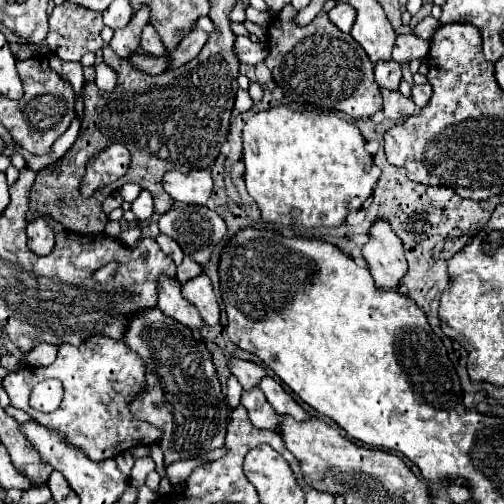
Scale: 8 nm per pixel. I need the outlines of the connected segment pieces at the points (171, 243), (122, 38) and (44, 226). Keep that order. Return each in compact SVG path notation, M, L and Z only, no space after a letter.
M160 233L158 237L156 237L156 243L160 245L160 249L166 253L166 255L170 255L172 257L172 261L176 263L176 265L180 265L182 263L182 249L178 247L178 243L174 241L174 239L170 239L168 235L164 235L164 233Z
M142 7L140 11L134 13L134 17L130 19L130 23L124 29L114 31L110 47L114 49L114 53L118 57L128 59L140 47L140 33L142 33L144 25L148 25L148 17L150 17L148 7Z
M36 217L28 221L28 247L36 251L36 255L48 255L54 249L54 231L44 217Z

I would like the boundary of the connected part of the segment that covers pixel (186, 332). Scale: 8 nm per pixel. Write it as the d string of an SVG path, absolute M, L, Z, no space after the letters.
M158 307L132 317L126 333L124 343L146 363L146 389L132 401L130 409L134 417L162 429L160 447L166 465L222 447L228 407L208 345L198 341L188 327L162 315Z

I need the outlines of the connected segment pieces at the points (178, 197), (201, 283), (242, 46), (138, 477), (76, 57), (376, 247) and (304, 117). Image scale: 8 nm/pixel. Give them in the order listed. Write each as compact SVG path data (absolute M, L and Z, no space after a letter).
M198 169L190 173L170 171L162 179L162 187L178 203L206 205L212 193L212 177L208 169Z
M200 273L192 281L184 283L182 285L182 295L184 295L184 299L188 299L198 309L198 313L204 319L206 325L218 325L220 323L218 299L214 295L214 289L212 289L212 283L210 283L208 275Z
M236 37L234 51L236 51L238 59L248 65L258 65L268 55L268 49L262 43L252 43L248 37Z
M149 456L136 459L130 475L130 485L136 488L144 485L147 475L154 471L155 467L155 462Z
M66 1L50 15L46 45L62 61L80 61L86 51L102 49L102 27L102 13Z
M386 219L372 223L368 231L368 243L362 247L362 255L378 287L396 289L400 285L408 265L404 259L402 243Z
M278 105L256 113L244 125L244 163L246 189L260 207L266 223L304 225L304 227L336 227L346 221L350 211L358 211L372 195L380 177L380 169L364 149L364 137L358 127L326 113L300 113L286 105Z

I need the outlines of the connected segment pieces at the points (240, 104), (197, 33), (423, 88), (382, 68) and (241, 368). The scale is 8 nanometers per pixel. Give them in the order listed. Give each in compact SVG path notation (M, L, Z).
M239 88L236 93L234 113L244 113L244 111L248 111L252 105L254 105L254 101L252 101L252 97L248 95L248 91L244 91L244 89Z
M192 29L184 37L184 41L178 45L178 49L174 53L170 53L170 57L172 57L172 65L170 67L180 67L180 65L188 63L190 59L194 59L200 53L200 49L206 45L206 41L208 41L208 33L206 31Z
M424 83L424 85L414 85L414 87L412 87L410 99L416 103L416 107L422 109L422 107L426 107L430 95L432 95L432 87L430 87L428 83Z
M394 59L374 63L374 79L376 79L376 83L378 83L380 87L386 87L386 89L398 89L400 79L402 79L400 63L396 63Z
M232 359L230 361L230 371L240 381L244 391L258 387L260 379L266 377L266 371L260 365L250 363L250 361L242 361L242 359Z

